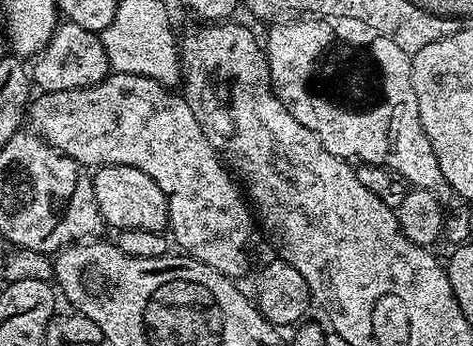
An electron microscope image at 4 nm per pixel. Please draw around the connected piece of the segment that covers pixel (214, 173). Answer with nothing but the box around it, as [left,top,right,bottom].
[30,71,253,278]

